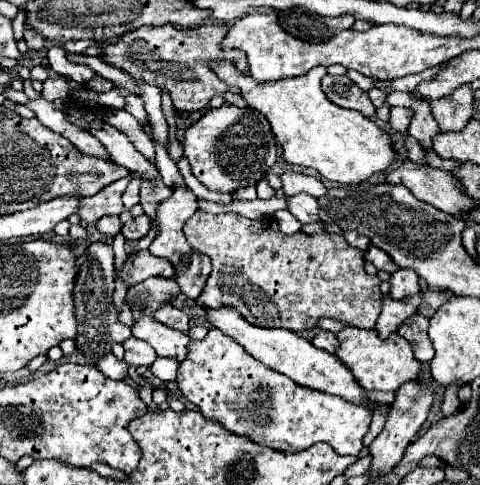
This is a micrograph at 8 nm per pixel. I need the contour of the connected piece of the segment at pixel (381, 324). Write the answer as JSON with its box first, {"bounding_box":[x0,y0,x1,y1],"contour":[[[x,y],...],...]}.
{"bounding_box":[374,294,420,338],"contour":[[[386,294],[382,300],[380,316],[376,320],[376,328],[374,328],[378,332],[378,336],[386,338],[390,332],[394,332],[396,326],[400,326],[400,322],[404,322],[404,318],[418,312],[418,304],[420,304],[420,294],[402,298],[402,300],[394,300],[390,294]]]}

